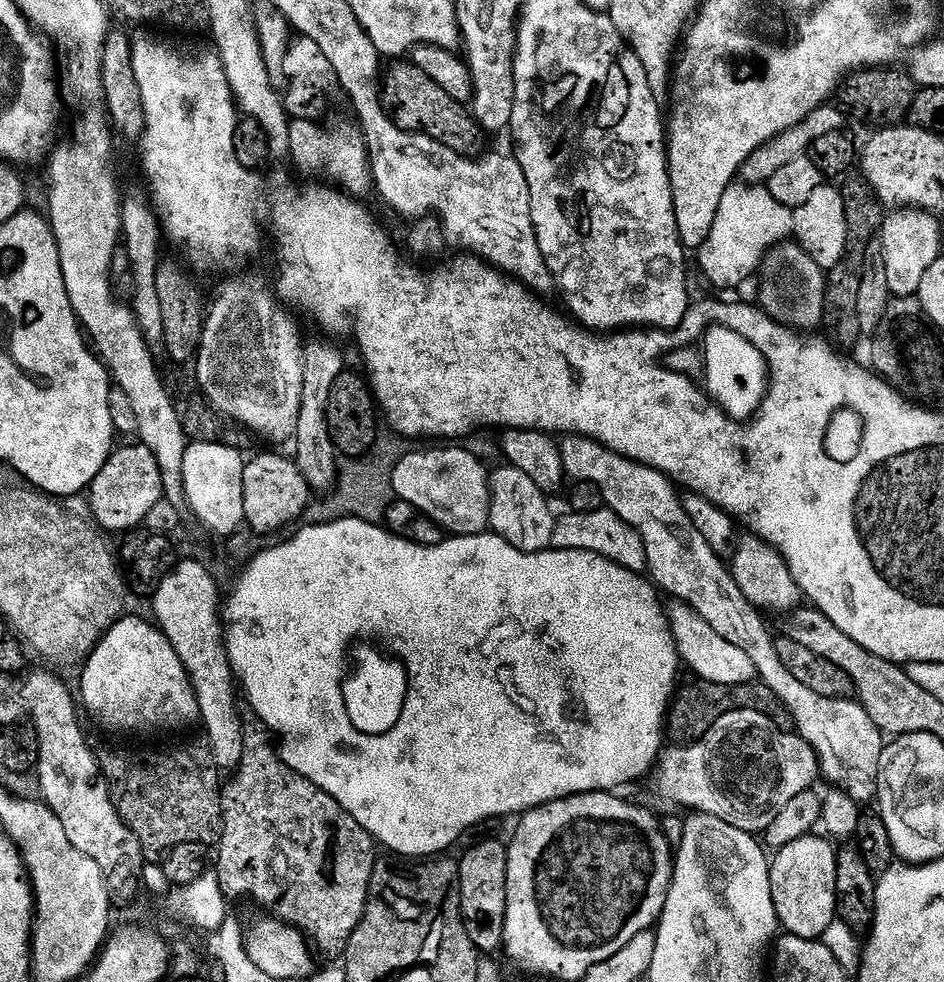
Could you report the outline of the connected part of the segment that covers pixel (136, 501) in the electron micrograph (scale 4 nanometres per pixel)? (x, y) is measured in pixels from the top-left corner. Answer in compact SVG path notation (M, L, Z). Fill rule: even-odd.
M139 442L122 447L119 445L109 453L86 490L88 506L93 516L91 519L103 531L124 532L135 529L143 525L144 515L162 497L163 490L158 462L152 451Z

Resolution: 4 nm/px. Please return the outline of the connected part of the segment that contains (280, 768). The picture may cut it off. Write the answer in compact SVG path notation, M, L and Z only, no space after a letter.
M245 747L244 757L229 776L232 777L227 777L220 798L224 825L214 848L214 871L225 897L252 896L269 917L299 928L317 949L343 953L366 906L370 876L378 859L376 841L333 796L281 762L275 747Z

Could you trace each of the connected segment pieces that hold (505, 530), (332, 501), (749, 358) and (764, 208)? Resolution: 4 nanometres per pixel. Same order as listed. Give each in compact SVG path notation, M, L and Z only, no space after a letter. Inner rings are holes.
M501 464L489 475L489 527L523 553L542 552L551 545L555 513L552 514L545 493L528 474L509 464Z
M384 436L377 437L374 448L361 457L341 457L338 461L336 482L329 493L330 498L325 502L310 502L294 521L296 528L305 528L307 525L325 524L328 521L339 520L343 516L360 517L363 520L376 520L381 517L383 508L391 497L389 473L383 470L394 464L396 451L392 442Z
M709 325L703 331L702 340L703 336L704 344L707 348L704 352L705 391L732 420L744 422L751 419L759 411L767 395L768 385L770 383L770 369L767 360L756 346L746 341L741 335L738 335L735 329L729 325Z
M734 180L728 184L722 198L719 199L717 213L714 214L714 221L711 222L710 232L697 249L698 262L710 281L734 288L740 280L753 275L759 269L765 252L776 243L789 237L792 234L792 228L792 208L782 205L774 199L765 185Z

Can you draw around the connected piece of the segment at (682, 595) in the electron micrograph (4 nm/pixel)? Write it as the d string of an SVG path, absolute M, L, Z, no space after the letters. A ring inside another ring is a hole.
M573 435L571 438L561 439L559 445L565 473L576 482L586 480L596 483L598 489L601 490L603 503L641 536L641 542L645 546L646 572L657 589L664 594L669 592L669 597L689 604L714 630L722 634L727 642L732 642L741 650L746 650L756 666L759 679L771 690L777 700L787 706L791 723L793 725L796 723L795 731L815 750L819 775L823 778L825 776L829 785L845 789L854 801L871 801L876 794L878 760L886 743L885 737L878 730L878 726L870 722L870 714L866 714L866 710L855 699L830 698L816 694L794 676L787 663L784 665L780 661L780 656L776 653L775 646L772 645L772 636L768 633L767 626L764 625L762 618L764 616L738 588L738 582L729 572L729 565L725 561L724 564L720 561L723 559L710 547L706 538L702 538L698 526L694 526L694 522L686 514L677 485L658 469L618 454L607 448L605 444L592 439L591 436Z

